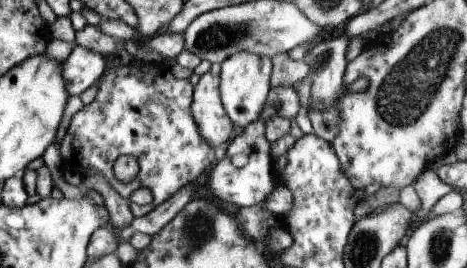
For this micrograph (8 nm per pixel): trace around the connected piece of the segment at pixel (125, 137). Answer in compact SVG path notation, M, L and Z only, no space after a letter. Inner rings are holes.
M133 61L105 70L93 101L70 119L65 139L60 142L65 151L64 162L74 166L81 177L85 171L99 173L124 199L137 188L147 188L152 196L150 203L128 203L134 217L143 216L184 184L204 176L217 161L215 149L204 141L193 120L191 103L192 86L188 79L175 78L165 61ZM121 155L134 156L138 162L137 176L127 184L113 176L114 160Z

